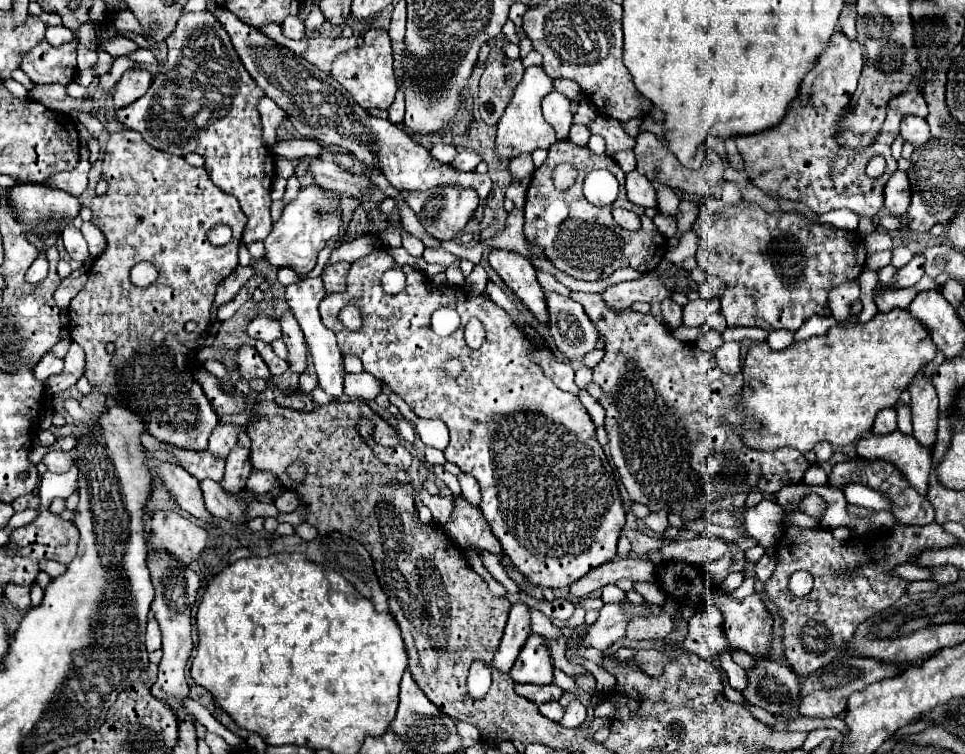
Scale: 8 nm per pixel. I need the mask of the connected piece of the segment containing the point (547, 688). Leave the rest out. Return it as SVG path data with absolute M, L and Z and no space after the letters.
M517 683L515 691L517 691L517 695L523 695L525 699L529 699L537 705L547 703L547 701L559 701L559 697L563 695L563 691L553 683L551 685L521 685L521 683Z

